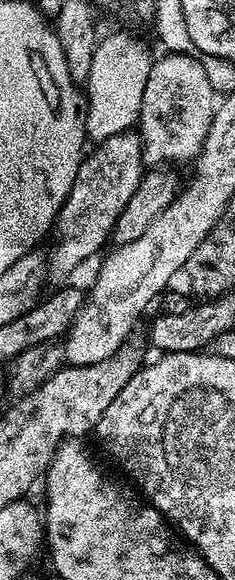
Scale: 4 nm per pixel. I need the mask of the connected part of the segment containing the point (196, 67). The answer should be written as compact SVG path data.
M166 52L163 55L159 62L157 59L150 67L136 123L137 133L142 141L142 160L150 168L165 167L162 166L165 162L189 163L197 159L216 109L216 91L201 61L193 53Z

